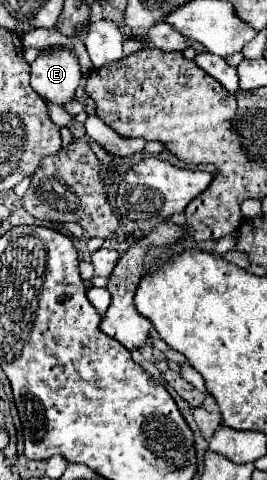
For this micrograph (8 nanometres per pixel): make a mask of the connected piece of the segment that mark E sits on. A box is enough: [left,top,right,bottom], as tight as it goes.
[30,47,82,105]

